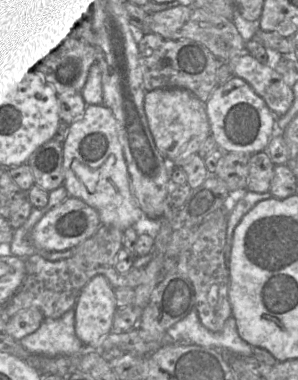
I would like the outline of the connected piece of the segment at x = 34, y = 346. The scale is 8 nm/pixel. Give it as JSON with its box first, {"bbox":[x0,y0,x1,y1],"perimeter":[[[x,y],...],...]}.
{"bbox":[18,308,88,357],"perimeter":[[[74,308],[60,318],[44,318],[40,327],[18,341],[28,352],[46,357],[77,357],[88,348],[75,333]]]}

